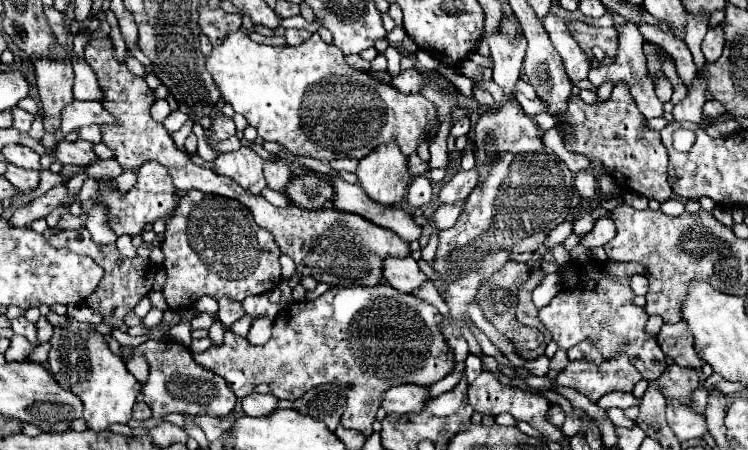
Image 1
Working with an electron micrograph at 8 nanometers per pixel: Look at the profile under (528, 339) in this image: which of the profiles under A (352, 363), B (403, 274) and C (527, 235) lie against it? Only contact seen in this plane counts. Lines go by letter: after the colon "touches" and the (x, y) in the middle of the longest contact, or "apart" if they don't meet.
A: apart
B: apart
C: touches (488, 279)

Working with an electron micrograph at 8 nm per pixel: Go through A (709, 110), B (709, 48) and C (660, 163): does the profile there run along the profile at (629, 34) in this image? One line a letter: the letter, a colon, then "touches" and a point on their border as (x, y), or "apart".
A: apart
B: apart
C: touches (632, 98)

